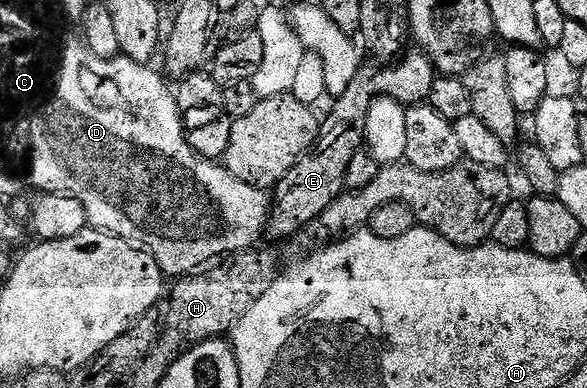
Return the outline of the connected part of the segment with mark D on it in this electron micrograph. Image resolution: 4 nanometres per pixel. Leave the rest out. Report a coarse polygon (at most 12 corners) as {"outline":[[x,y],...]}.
{"outline":[[68,45],[38,193],[185,277],[272,199],[188,145],[153,66]]}

